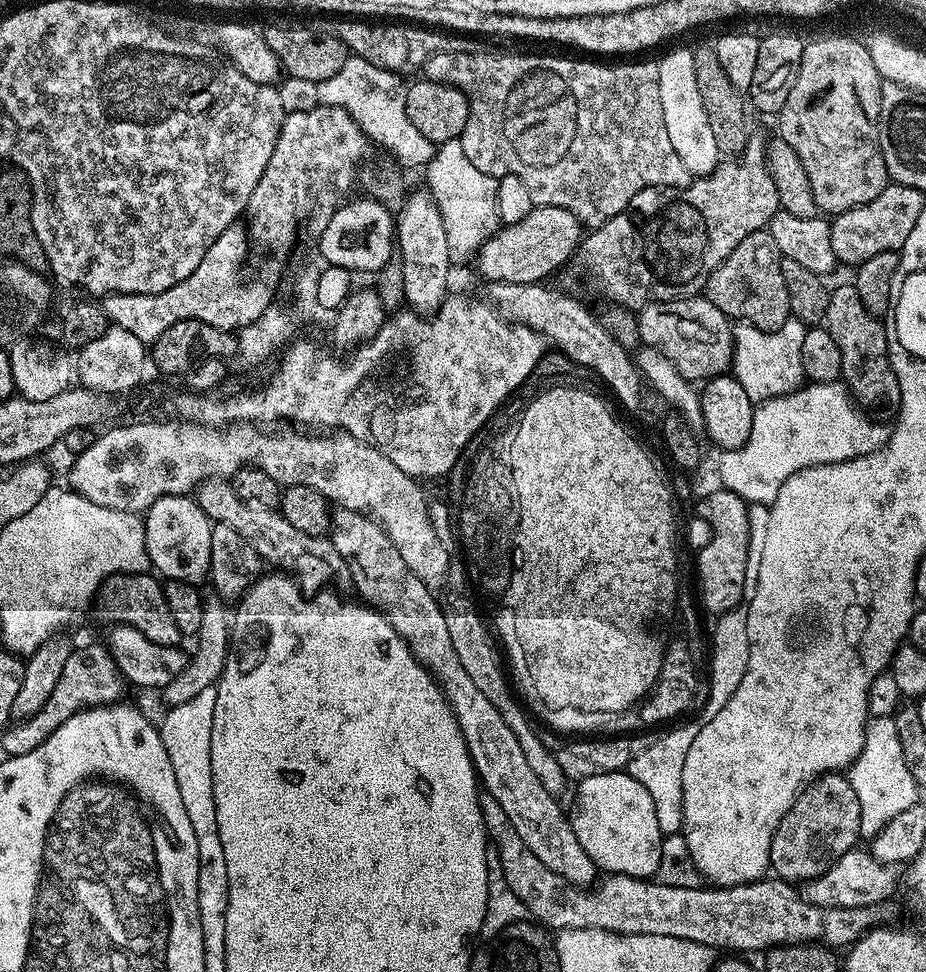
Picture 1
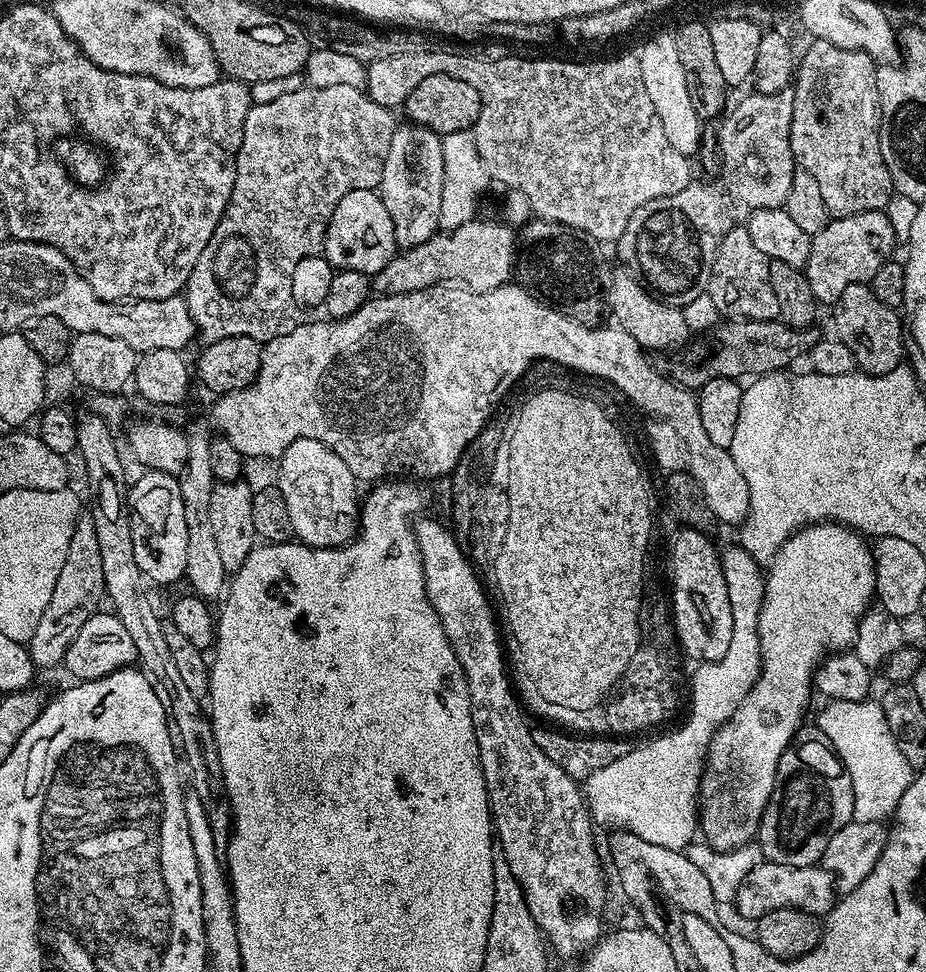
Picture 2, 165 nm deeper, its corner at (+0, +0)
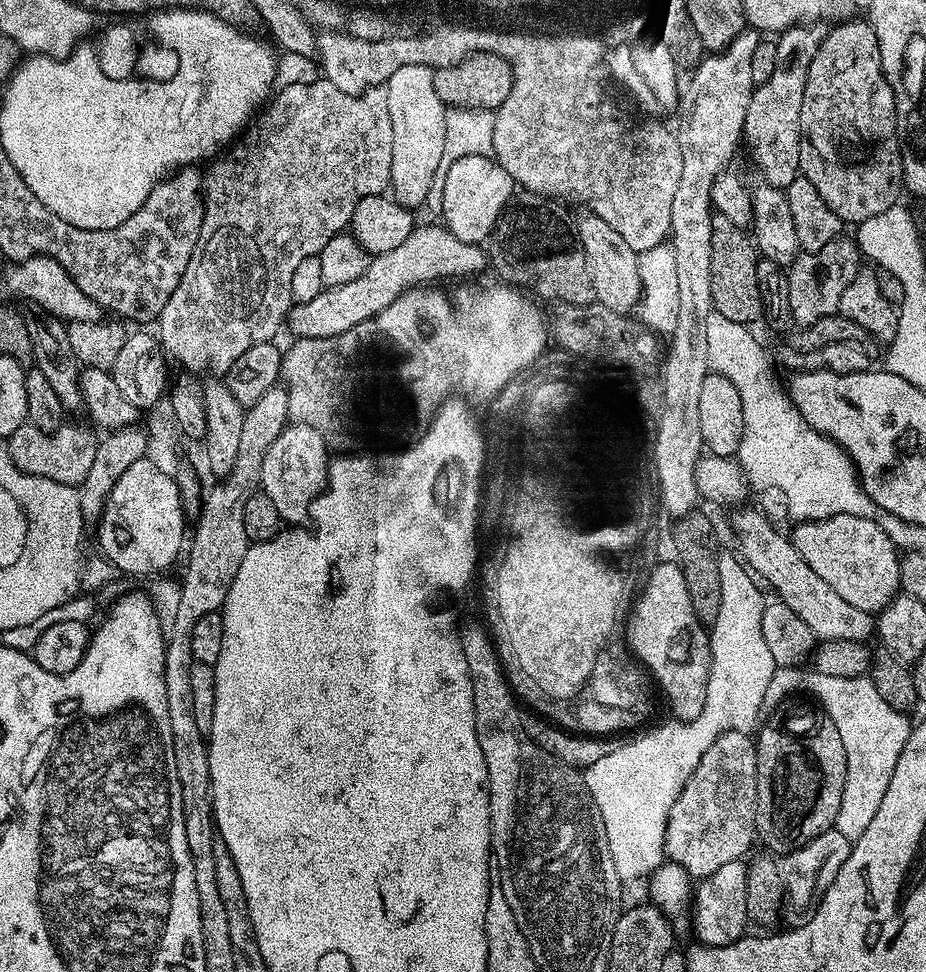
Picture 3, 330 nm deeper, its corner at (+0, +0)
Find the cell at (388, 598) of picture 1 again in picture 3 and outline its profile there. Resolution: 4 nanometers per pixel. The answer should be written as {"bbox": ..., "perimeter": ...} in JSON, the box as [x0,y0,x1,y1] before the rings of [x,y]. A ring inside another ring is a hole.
{"bbox":[259,423,328,526],"perimeter":[[[289,423],[282,434],[270,444],[262,462],[259,474],[260,489],[270,502],[277,507],[281,521],[292,526],[304,526],[309,523],[313,501],[328,483],[328,443],[318,430],[311,429],[305,423]]]}

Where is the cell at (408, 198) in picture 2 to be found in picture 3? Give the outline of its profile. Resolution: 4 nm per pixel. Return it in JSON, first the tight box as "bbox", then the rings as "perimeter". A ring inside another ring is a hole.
{"bbox":[386,66,446,210],"perimeter":[[[402,66],[400,70],[394,70],[386,87],[390,127],[394,129],[394,150],[390,154],[390,192],[404,208],[416,210],[431,192],[433,195],[434,185],[442,172],[440,163],[446,142],[446,105],[434,90],[433,69],[426,66]]]}

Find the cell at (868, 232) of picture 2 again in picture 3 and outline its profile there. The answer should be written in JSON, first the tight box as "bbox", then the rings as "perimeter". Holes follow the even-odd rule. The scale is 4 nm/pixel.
{"bbox":[787,238,862,325],"perimeter":[[[837,238],[826,242],[822,250],[800,252],[796,259],[787,265],[788,309],[792,315],[793,325],[813,324],[818,322],[818,318],[839,313],[842,293],[846,286],[850,286],[850,282],[854,282],[862,267],[862,253],[857,248],[855,239],[844,239]]]}

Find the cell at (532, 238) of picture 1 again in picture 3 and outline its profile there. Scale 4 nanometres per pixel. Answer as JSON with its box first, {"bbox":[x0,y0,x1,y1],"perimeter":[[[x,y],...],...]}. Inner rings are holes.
{"bbox":[286,223,490,338],"perimeter":[[[439,223],[436,224],[424,224],[421,228],[420,225],[413,227],[410,238],[405,238],[396,249],[386,250],[386,254],[378,254],[377,256],[371,257],[366,266],[366,271],[364,271],[359,278],[354,278],[354,282],[346,282],[346,286],[334,286],[333,288],[324,287],[316,297],[310,298],[310,302],[306,302],[305,304],[293,303],[291,310],[288,312],[288,319],[286,321],[287,331],[292,331],[293,333],[291,335],[296,338],[334,338],[334,334],[346,334],[346,330],[354,330],[354,326],[358,326],[358,322],[366,322],[372,316],[376,316],[382,310],[386,310],[386,306],[393,304],[404,292],[419,289],[421,286],[431,285],[428,284],[431,280],[440,280],[443,276],[472,276],[475,272],[480,272],[483,268],[487,269],[489,267],[490,261],[485,249],[481,247],[481,245],[462,242],[462,238],[454,238],[454,234],[449,228],[443,227]]]}

